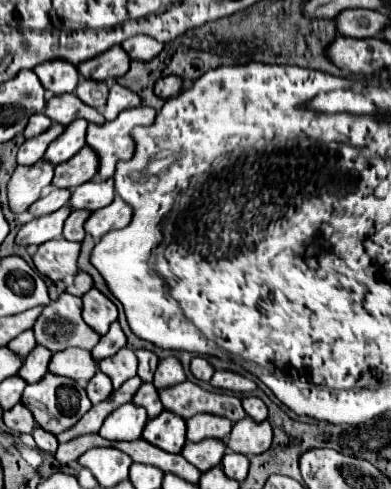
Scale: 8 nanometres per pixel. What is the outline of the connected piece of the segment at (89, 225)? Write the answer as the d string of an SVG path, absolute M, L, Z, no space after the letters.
M115 196L115 200L105 206L105 210L95 210L93 214L89 214L89 218L85 220L85 232L99 240L111 230L125 228L131 222L131 214L133 210L125 202L121 202L119 196Z

